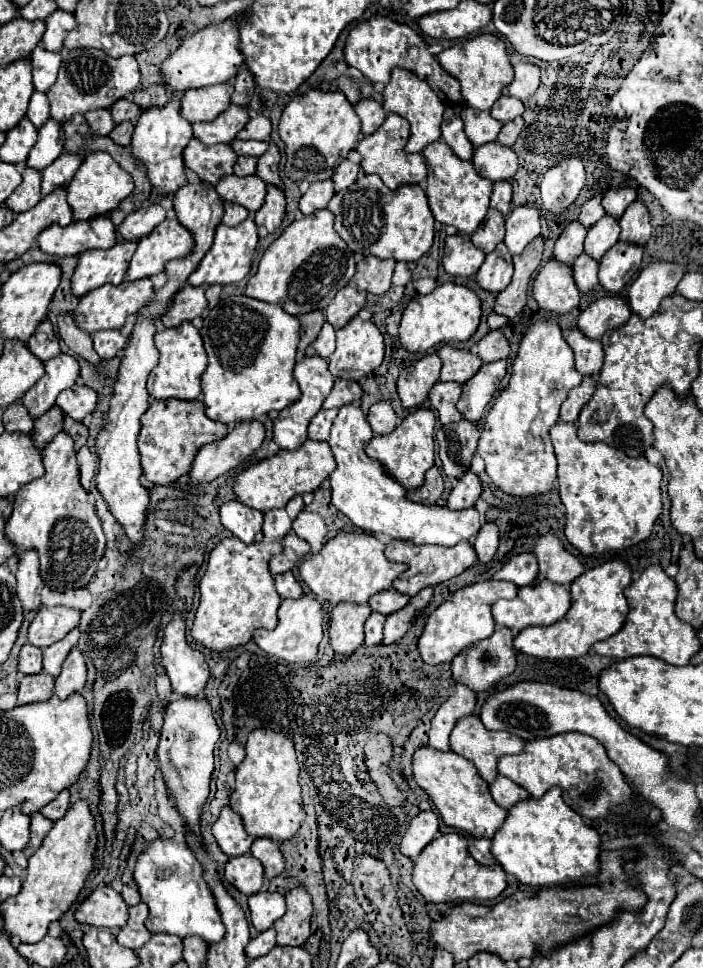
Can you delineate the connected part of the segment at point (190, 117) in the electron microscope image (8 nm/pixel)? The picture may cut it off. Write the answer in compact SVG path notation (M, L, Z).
M221 83L213 87L199 87L183 93L181 117L189 123L213 121L231 105L231 83Z

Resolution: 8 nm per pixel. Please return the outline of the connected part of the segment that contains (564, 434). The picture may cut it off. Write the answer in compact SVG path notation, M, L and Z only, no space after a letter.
M557 421L549 431L549 437L559 461L557 483L559 483L561 501L567 507L565 537L569 539L569 543L577 547L583 555L595 555L603 551L625 549L645 541L651 535L651 529L663 511L663 499L661 499L663 471L659 469L659 465L649 463L645 457L627 457L623 451L613 449L605 443L585 443L577 437L575 423Z

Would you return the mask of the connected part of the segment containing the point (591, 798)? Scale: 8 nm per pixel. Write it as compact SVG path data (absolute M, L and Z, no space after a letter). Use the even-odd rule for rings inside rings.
M561 733L549 739L527 741L523 753L501 755L497 769L513 783L527 789L531 797L541 797L555 785L561 787L563 801L585 819L607 817L615 805L631 803L633 797L633 791L625 783L619 767L607 759L605 747L597 739L583 733Z

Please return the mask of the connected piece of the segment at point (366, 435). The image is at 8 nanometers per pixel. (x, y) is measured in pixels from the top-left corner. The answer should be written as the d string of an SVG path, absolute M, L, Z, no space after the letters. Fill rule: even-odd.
M343 405L333 421L329 447L335 455L337 469L331 473L331 501L345 513L355 527L369 533L385 533L393 539L409 539L415 545L455 545L463 539L473 541L481 529L479 513L469 507L461 511L451 511L449 507L421 505L405 497L405 489L385 471L381 463L365 455L365 445L371 441L373 431L363 415L361 407Z

